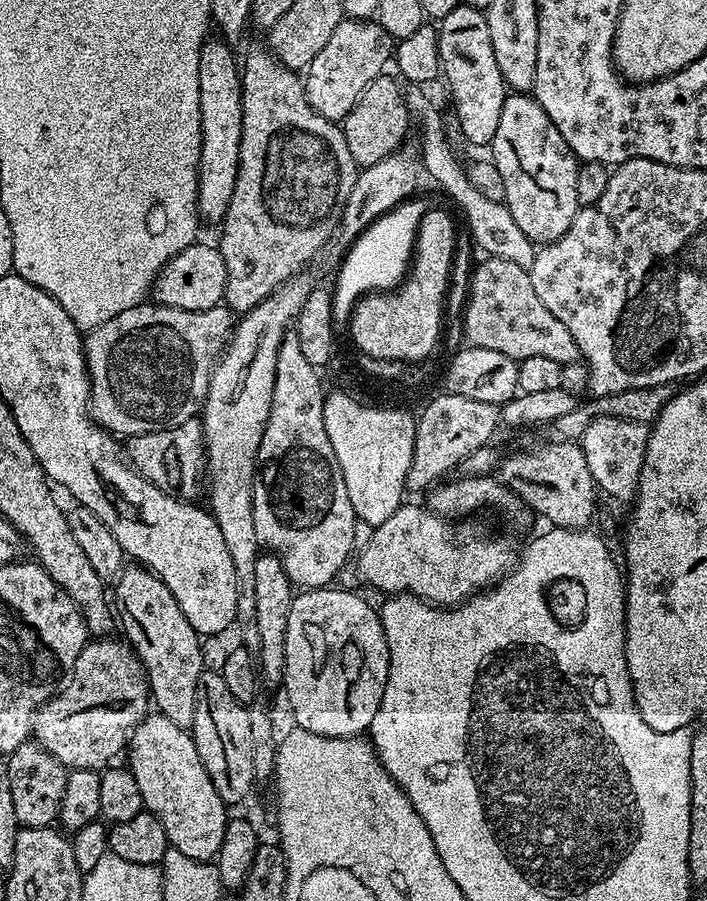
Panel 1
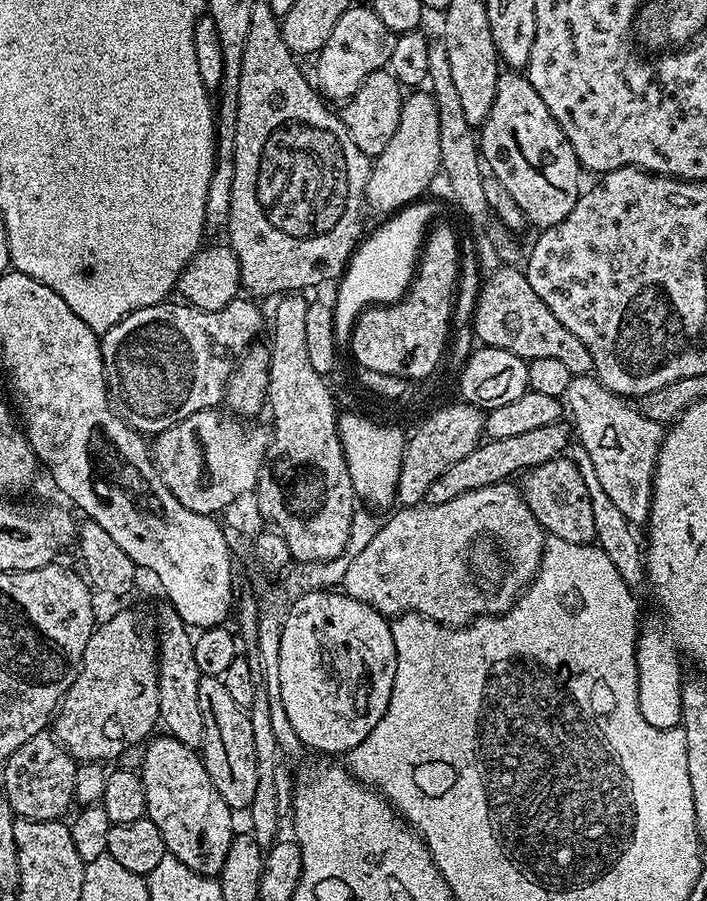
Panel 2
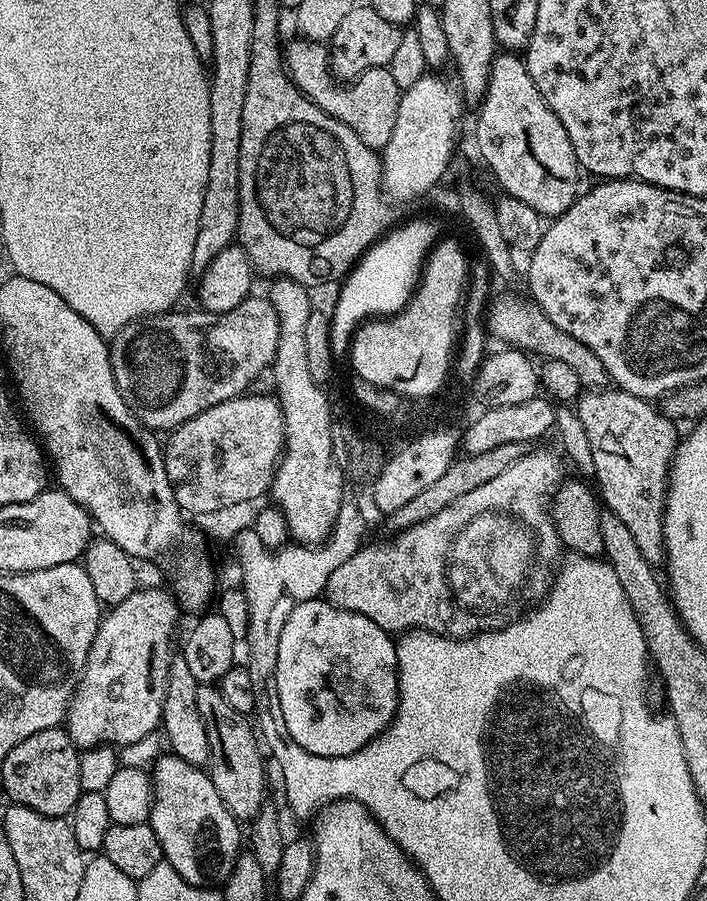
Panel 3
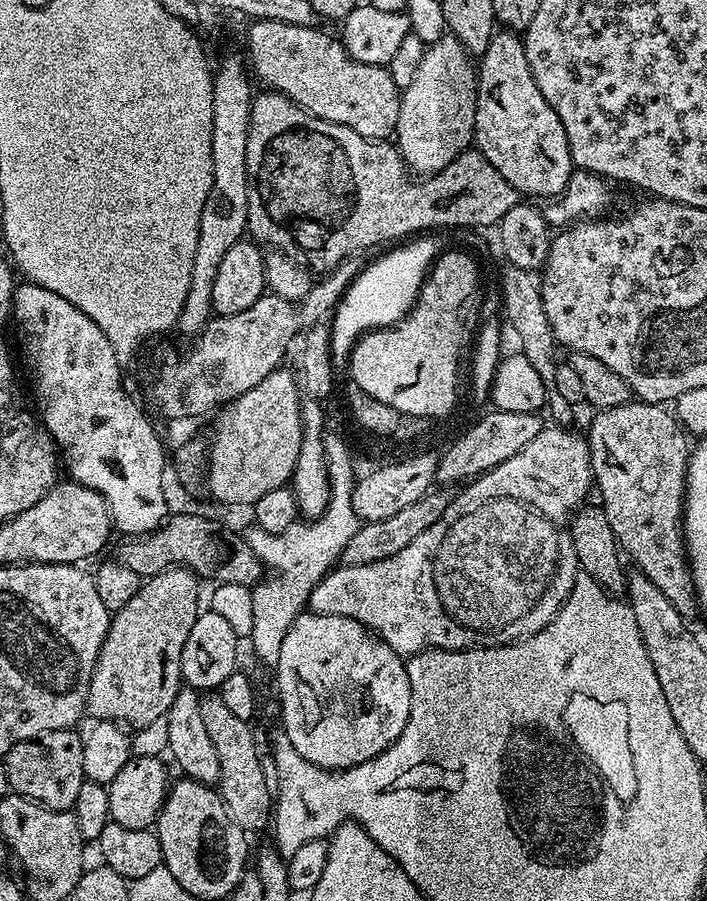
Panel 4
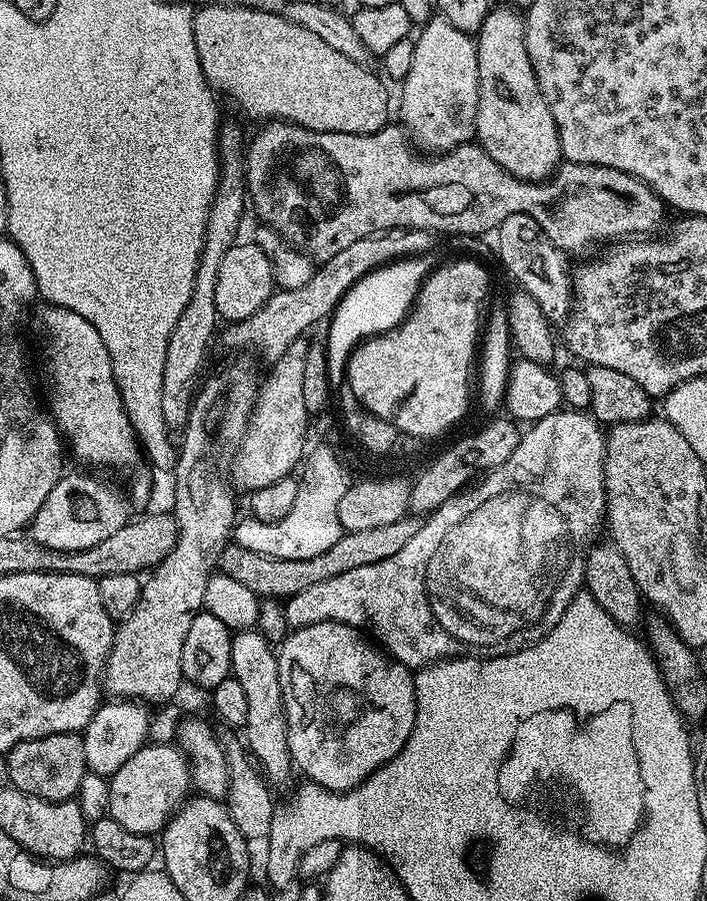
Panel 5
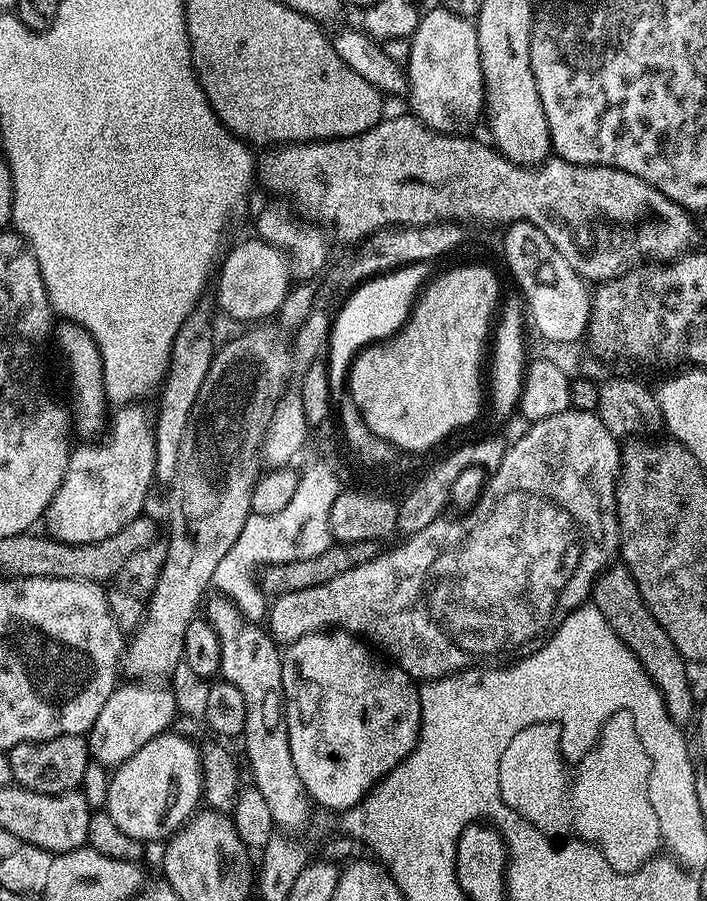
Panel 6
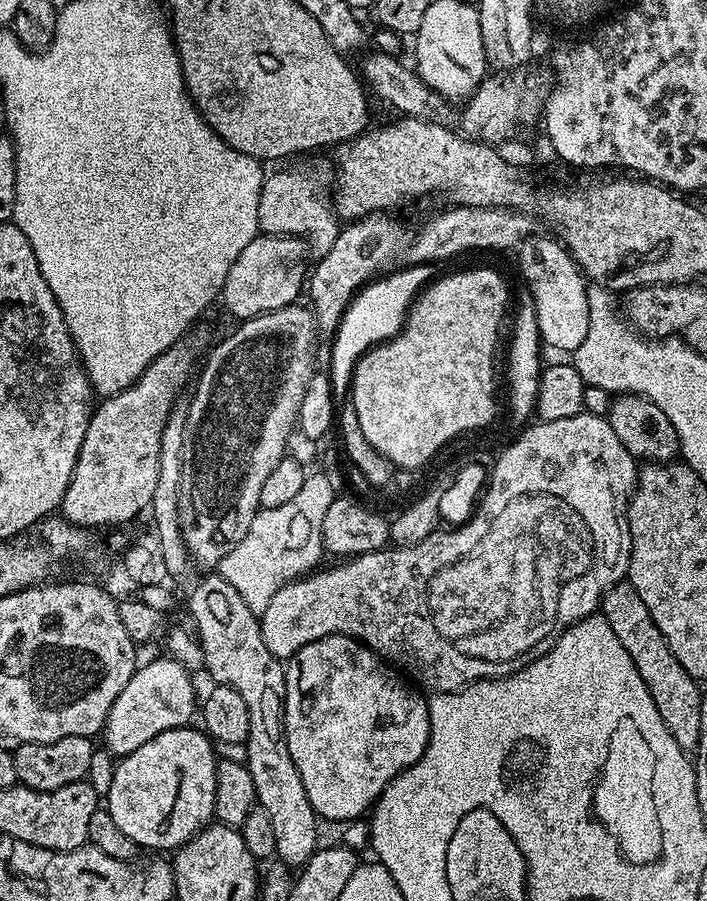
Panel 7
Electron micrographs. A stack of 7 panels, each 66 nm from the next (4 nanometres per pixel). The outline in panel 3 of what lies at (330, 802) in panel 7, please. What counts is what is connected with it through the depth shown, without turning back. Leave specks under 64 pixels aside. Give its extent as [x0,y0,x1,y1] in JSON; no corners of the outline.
[278,598,400,756]

